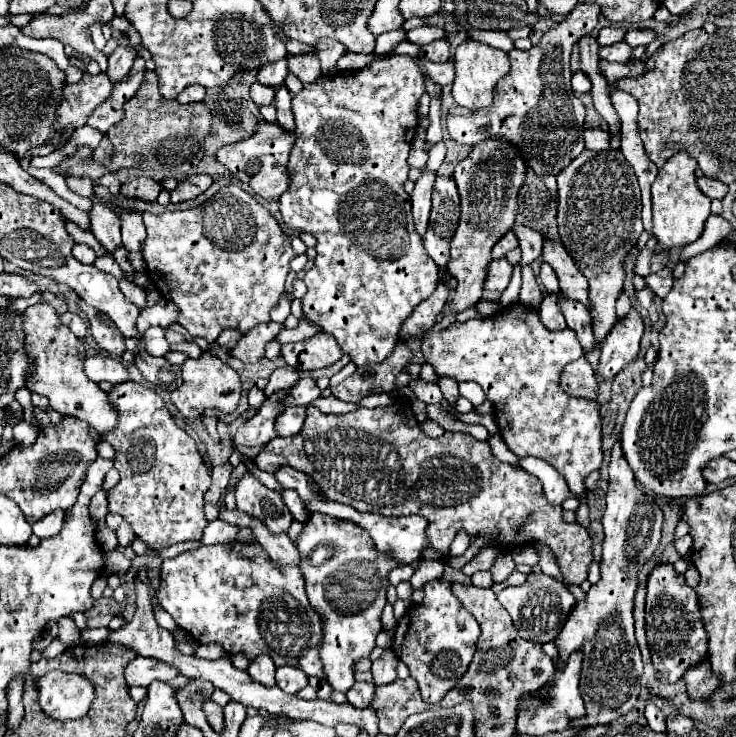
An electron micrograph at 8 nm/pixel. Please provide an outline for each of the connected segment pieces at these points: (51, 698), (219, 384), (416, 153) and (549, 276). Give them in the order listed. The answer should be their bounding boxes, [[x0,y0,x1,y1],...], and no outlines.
[[37,671,95,719],[171,353,241,419],[409,149,427,169],[539,263,561,295]]

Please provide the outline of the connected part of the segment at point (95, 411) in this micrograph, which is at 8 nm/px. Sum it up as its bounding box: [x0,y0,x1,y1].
[21,305,119,435]

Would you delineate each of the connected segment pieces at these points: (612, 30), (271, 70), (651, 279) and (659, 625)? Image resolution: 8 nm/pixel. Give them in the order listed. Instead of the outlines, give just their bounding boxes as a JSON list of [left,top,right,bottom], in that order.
[[597,27,625,47],[257,59,289,87],[645,269,673,299],[645,563,707,683]]

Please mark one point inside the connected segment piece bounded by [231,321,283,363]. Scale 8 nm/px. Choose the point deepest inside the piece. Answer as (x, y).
(250, 347)

